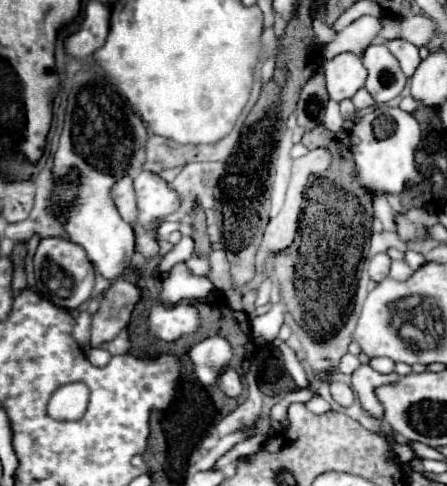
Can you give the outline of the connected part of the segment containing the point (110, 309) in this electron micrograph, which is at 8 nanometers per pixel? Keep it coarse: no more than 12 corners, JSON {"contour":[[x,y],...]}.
{"contour":[[126,279],[104,291],[92,317],[92,347],[128,325],[144,291]]}

